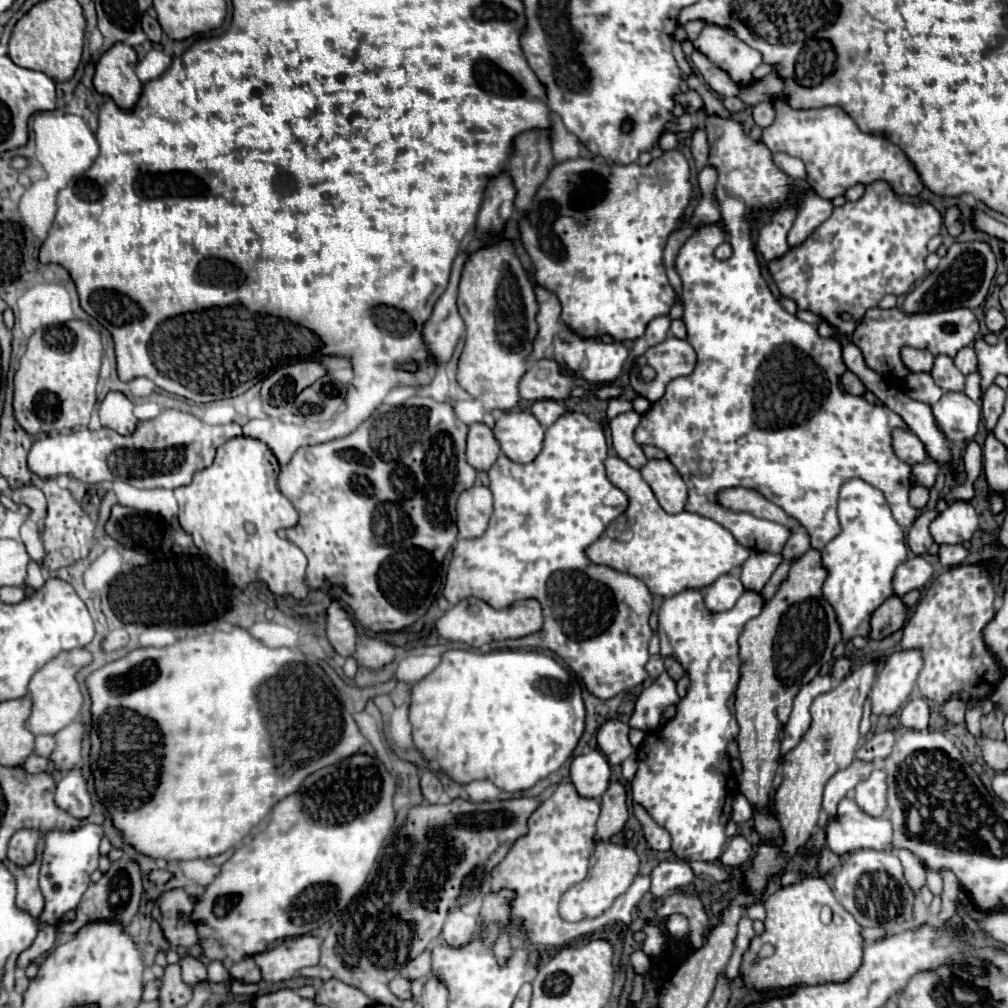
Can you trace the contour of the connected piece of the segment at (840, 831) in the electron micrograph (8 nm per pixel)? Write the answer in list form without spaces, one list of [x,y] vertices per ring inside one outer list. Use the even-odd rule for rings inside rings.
[[[843,798],[837,806],[837,816],[825,824],[827,848],[835,854],[853,852],[859,848],[883,850],[891,848],[891,822],[885,818],[867,816],[853,798]]]

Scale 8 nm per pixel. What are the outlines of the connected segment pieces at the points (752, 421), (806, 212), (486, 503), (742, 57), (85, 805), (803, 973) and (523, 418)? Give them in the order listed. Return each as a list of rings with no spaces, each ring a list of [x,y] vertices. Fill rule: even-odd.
[[[709,114],[705,118],[705,130],[709,142],[707,166],[713,166],[719,174],[715,184],[715,200],[723,226],[699,224],[677,254],[677,274],[683,280],[683,322],[689,334],[687,340],[697,352],[697,368],[693,374],[675,378],[667,386],[665,396],[655,402],[647,414],[643,414],[643,420],[635,430],[635,440],[639,444],[651,444],[667,454],[669,462],[677,468],[689,488],[685,506],[687,512],[715,520],[727,528],[741,546],[757,552],[781,552],[789,538],[789,530],[777,522],[761,520],[751,512],[733,512],[721,506],[721,490],[735,486],[757,490],[769,502],[781,506],[789,516],[797,518],[807,528],[811,546],[821,550],[839,534],[839,488],[845,480],[857,476],[881,490],[897,524],[909,528],[917,518],[917,510],[909,504],[909,490],[913,488],[911,466],[899,460],[893,450],[893,430],[909,430],[909,426],[887,406],[875,406],[863,396],[851,396],[837,386],[841,374],[847,370],[841,360],[839,342],[821,338],[815,328],[785,312],[771,294],[761,270],[757,270],[753,214],[759,210],[777,210],[781,202],[793,194],[793,178],[789,178],[773,162],[771,150],[761,140],[751,138],[751,134],[743,130],[741,122]],[[723,242],[731,244],[733,256],[727,260],[717,260],[713,254]]]
[[[807,192],[799,206],[797,220],[787,236],[789,248],[801,246],[831,214],[833,214],[833,204],[829,200],[819,198],[815,192]]]
[[[483,484],[467,488],[457,500],[459,538],[479,538],[489,524],[493,512],[491,490]]]
[[[705,26],[693,46],[703,52],[713,64],[723,68],[739,86],[747,86],[753,82],[753,70],[761,64],[759,52],[747,48],[739,38],[731,36],[729,32]]]
[[[71,768],[63,774],[63,778],[57,782],[55,802],[59,808],[63,808],[65,812],[69,812],[71,816],[79,820],[91,814],[93,802],[91,802],[81,768]]]
[[[801,874],[799,882],[793,882],[771,894],[765,902],[765,908],[767,908],[765,932],[753,938],[741,962],[743,980],[751,988],[769,990],[769,988],[791,988],[797,984],[845,982],[859,970],[865,946],[865,940],[861,936],[863,928],[837,902],[825,878]],[[823,906],[829,906],[833,912],[829,924],[821,922]],[[767,942],[775,946],[775,954],[765,960],[757,960],[761,946]]]
[[[501,412],[493,428],[501,450],[515,462],[531,462],[543,448],[545,428],[529,412]]]

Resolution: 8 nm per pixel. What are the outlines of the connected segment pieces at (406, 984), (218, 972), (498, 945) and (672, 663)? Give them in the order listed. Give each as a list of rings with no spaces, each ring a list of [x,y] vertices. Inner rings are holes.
[[[397,976],[395,980],[391,980],[389,990],[399,998],[399,1000],[411,1000],[411,982],[407,978]]]
[[[211,960],[207,964],[207,980],[209,982],[219,982],[219,984],[229,984],[231,976],[227,974],[225,966],[219,960]]]
[[[501,934],[499,940],[495,942],[495,954],[497,954],[499,964],[503,964],[503,960],[507,960],[507,956],[511,954],[511,940],[505,934]]]
[[[671,656],[665,658],[665,670],[667,670],[667,674],[669,674],[673,680],[679,680],[679,678],[685,674],[685,670],[681,668],[681,664],[679,664],[675,658],[671,658]]]

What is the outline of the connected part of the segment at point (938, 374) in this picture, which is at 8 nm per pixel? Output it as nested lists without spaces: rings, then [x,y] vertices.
[[[937,356],[935,358],[931,376],[933,376],[935,384],[945,392],[947,390],[963,390],[965,376],[955,368],[955,364],[949,356]]]

